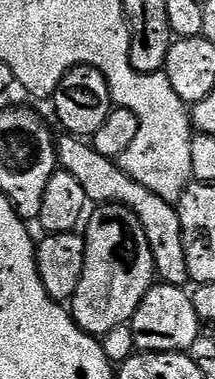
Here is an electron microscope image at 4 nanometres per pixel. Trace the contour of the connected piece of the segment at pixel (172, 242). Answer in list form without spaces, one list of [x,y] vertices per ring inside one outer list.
[[[69,133],[59,134],[56,139],[56,150],[58,167],[72,173],[72,177],[76,177],[76,181],[80,181],[80,186],[84,188],[87,200],[91,204],[120,203],[137,213],[140,225],[144,225],[148,245],[152,249],[157,278],[161,282],[171,283],[173,287],[186,287],[191,282],[191,277],[184,253],[182,226],[177,206],[169,199],[156,197],[156,193],[152,193],[152,189],[144,189],[144,185],[140,185],[140,181],[132,181],[132,177],[122,171],[115,160],[96,153],[94,146],[89,142],[80,141],[79,136]]]

